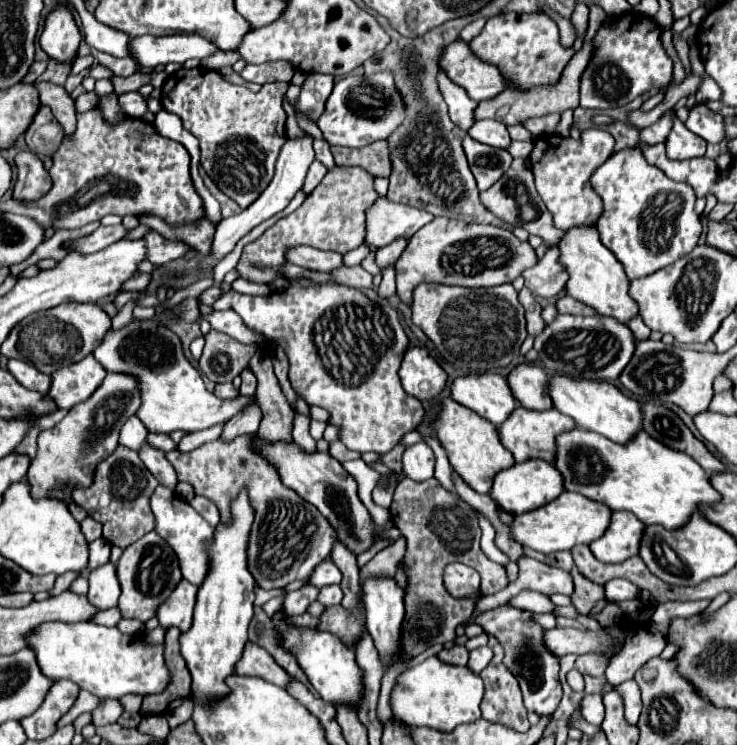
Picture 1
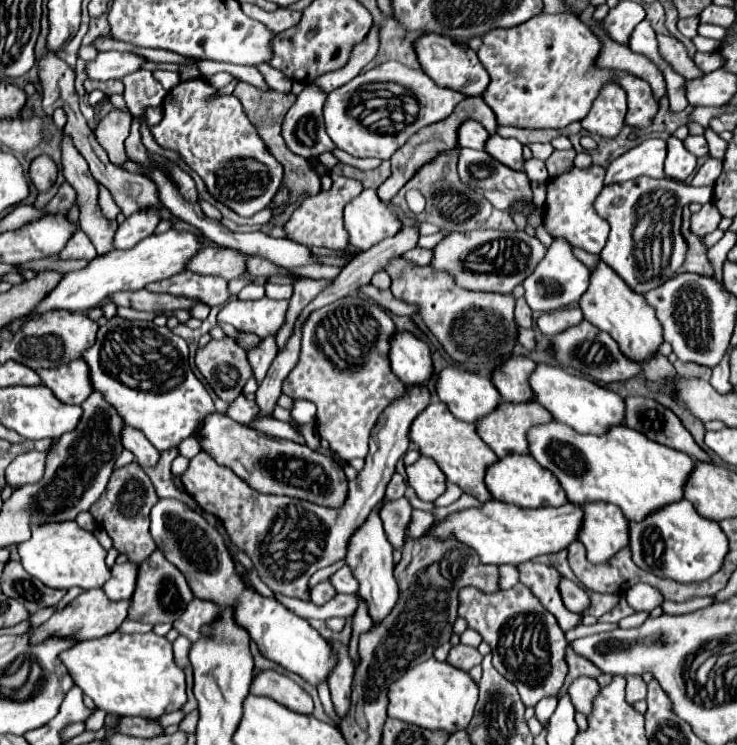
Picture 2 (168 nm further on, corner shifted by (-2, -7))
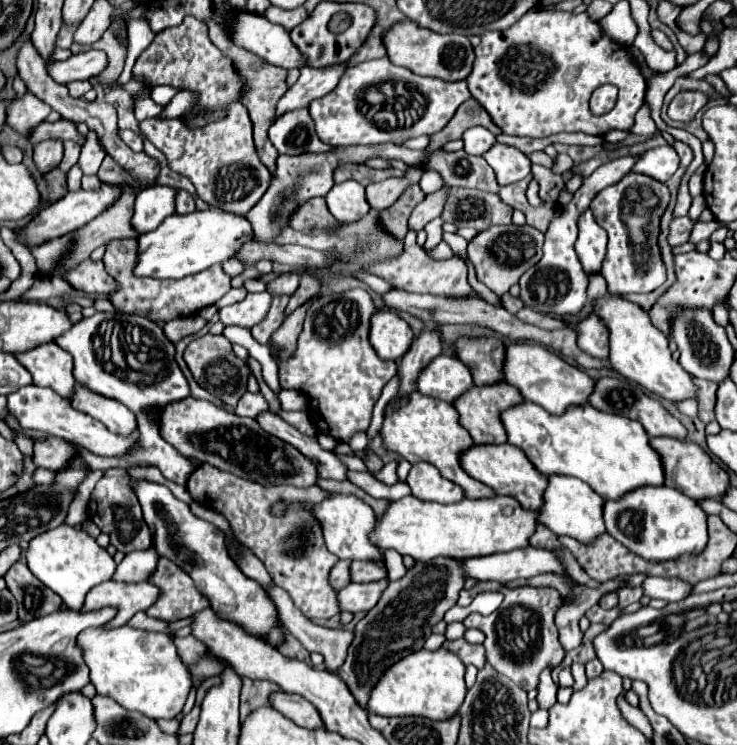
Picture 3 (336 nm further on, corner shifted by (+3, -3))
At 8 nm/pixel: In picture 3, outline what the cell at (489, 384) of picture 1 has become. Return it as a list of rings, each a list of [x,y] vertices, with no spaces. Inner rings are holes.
[[[438,355],[418,377],[418,391],[442,399],[446,403],[454,403],[460,395],[474,387],[472,375],[462,365],[460,359],[452,359],[448,355]]]

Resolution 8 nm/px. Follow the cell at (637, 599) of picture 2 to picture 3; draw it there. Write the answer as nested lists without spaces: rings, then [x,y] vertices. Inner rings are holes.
[[[646,577],[642,583],[644,595],[650,599],[664,599],[666,603],[670,601],[680,601],[690,595],[692,585],[680,581],[680,579],[662,579],[662,577]]]

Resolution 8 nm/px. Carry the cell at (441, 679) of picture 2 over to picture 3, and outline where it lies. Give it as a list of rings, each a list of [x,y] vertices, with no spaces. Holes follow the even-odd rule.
[[[420,649],[400,659],[384,673],[384,677],[378,681],[378,685],[370,695],[368,709],[370,713],[384,717],[414,715],[414,717],[430,717],[434,721],[442,721],[458,713],[464,697],[466,697],[464,663],[446,649],[438,651]]]

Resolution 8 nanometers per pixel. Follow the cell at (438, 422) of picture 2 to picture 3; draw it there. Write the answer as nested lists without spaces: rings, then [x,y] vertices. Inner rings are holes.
[[[412,393],[410,401],[406,405],[402,405],[400,409],[396,409],[392,413],[390,413],[390,407],[386,409],[382,437],[390,451],[396,451],[400,457],[408,459],[412,465],[418,461],[432,463],[442,473],[442,477],[454,481],[456,485],[462,485],[462,489],[466,489],[466,497],[470,497],[470,499],[494,497],[494,491],[488,485],[478,483],[476,479],[466,475],[466,471],[460,465],[462,453],[466,449],[474,447],[474,441],[472,441],[470,433],[460,425],[458,419],[460,419],[460,415],[452,405],[426,397],[422,393]]]

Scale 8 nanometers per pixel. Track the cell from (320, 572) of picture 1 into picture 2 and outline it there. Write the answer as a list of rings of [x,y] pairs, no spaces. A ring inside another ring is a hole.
[[[345,565],[335,575],[331,575],[331,583],[335,583],[337,593],[357,593],[359,581],[353,577],[351,569]]]

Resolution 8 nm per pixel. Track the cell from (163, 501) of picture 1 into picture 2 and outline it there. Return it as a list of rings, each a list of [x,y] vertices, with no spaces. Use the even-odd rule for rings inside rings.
[[[159,499],[151,509],[151,537],[155,539],[157,549],[163,551],[165,559],[187,577],[187,583],[197,599],[211,601],[217,607],[233,607],[235,623],[247,629],[249,637],[267,659],[301,675],[313,685],[327,679],[329,669],[335,665],[331,645],[327,645],[327,641],[305,619],[283,607],[277,599],[263,597],[255,589],[247,587],[229,557],[221,533],[197,511],[189,509],[179,499]]]

